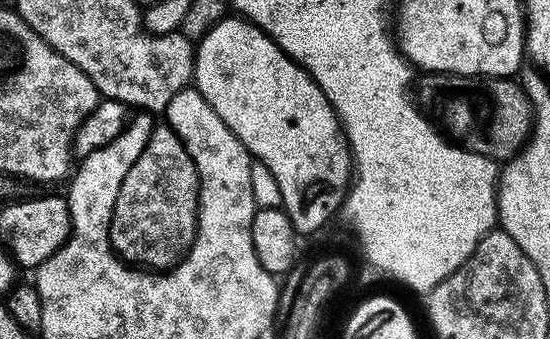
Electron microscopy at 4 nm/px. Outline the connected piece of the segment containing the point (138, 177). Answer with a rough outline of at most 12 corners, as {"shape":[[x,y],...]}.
{"shape":[[153,126],[118,195],[140,195],[140,251],[156,273],[196,239],[200,174],[174,128]]}

